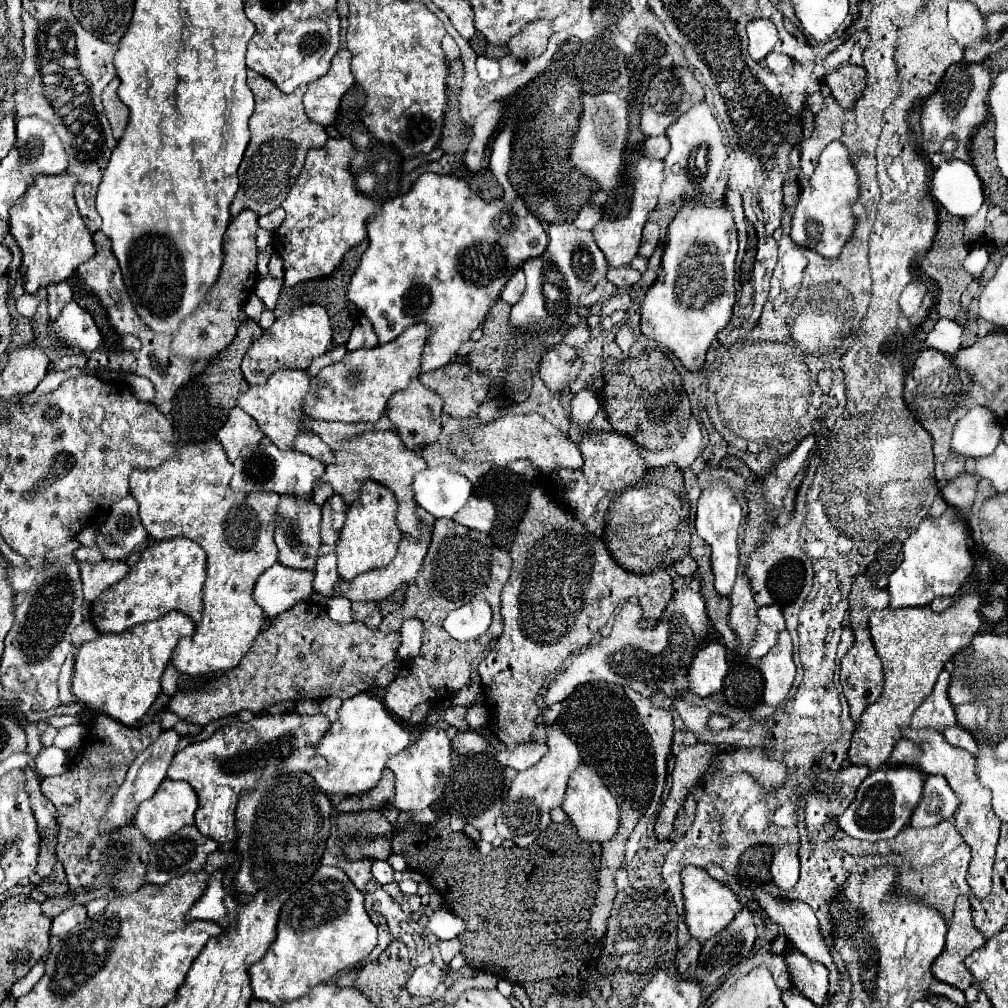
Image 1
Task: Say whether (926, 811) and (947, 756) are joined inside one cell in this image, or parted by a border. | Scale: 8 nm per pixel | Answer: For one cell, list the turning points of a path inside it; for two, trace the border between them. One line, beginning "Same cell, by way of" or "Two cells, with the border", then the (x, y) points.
Two cells, with the border (925, 775), (945, 776), (953, 792), (960, 797), (960, 804), (954, 817)

